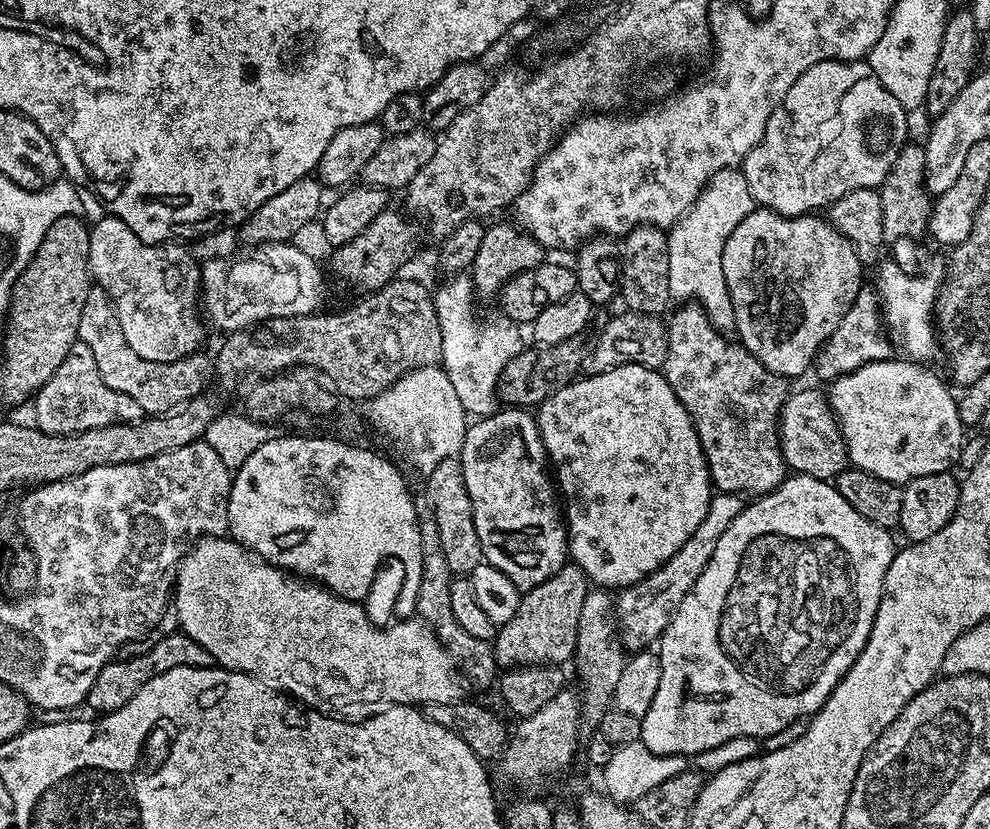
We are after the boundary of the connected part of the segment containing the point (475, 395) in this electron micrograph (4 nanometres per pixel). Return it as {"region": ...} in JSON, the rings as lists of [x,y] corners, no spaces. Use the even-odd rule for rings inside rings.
{"region":[[[454,274],[446,280],[433,293],[439,330],[442,333],[440,366],[453,383],[467,415],[474,418],[491,416],[500,404],[498,389],[502,370],[511,358],[516,358],[526,347],[523,329],[507,318],[501,319],[502,322],[480,322],[474,310],[476,291],[471,277]]]}

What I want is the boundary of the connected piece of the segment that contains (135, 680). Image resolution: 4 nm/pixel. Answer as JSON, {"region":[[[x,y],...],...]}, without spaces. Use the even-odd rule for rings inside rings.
{"region":[[[177,630],[174,634],[162,638],[151,650],[146,650],[146,654],[138,654],[129,660],[115,658],[109,660],[106,666],[102,666],[98,678],[94,678],[94,686],[90,686],[86,704],[96,711],[93,713],[107,714],[126,706],[126,702],[130,702],[130,698],[134,698],[134,694],[138,694],[138,690],[142,690],[142,686],[150,682],[150,678],[158,678],[158,674],[166,674],[166,670],[211,668],[213,664],[210,650],[198,646],[194,638],[185,636],[183,631]]]}

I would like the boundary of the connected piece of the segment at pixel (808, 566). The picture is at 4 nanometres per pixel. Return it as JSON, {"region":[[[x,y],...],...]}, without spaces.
{"region":[[[789,475],[773,492],[753,500],[756,501],[753,504],[751,501],[749,506],[744,507],[742,514],[734,518],[726,534],[718,538],[718,546],[714,546],[716,556],[710,558],[706,570],[698,574],[698,582],[688,591],[686,598],[682,598],[674,618],[670,618],[666,630],[660,635],[658,655],[662,678],[658,682],[658,694],[654,694],[654,702],[650,702],[650,710],[646,710],[640,721],[639,739],[639,743],[645,744],[654,754],[696,758],[701,752],[714,746],[722,746],[722,742],[730,742],[730,738],[774,736],[777,732],[786,731],[795,722],[796,716],[815,716],[826,698],[830,698],[841,678],[850,670],[850,666],[854,666],[858,654],[862,654],[870,638],[870,630],[874,626],[874,618],[878,614],[878,606],[884,593],[886,570],[890,570],[890,562],[898,551],[898,544],[892,541],[893,533],[862,518],[862,514],[858,514],[858,510],[854,510],[854,506],[850,506],[850,502],[842,498],[835,483],[813,476]]]}

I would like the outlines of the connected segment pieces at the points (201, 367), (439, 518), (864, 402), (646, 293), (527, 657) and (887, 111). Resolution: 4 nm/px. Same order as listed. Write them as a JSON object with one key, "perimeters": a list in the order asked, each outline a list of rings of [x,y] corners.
{"perimeters":[[[[98,286],[89,287],[86,302],[82,302],[78,339],[86,342],[86,346],[90,346],[94,353],[94,362],[98,362],[98,374],[102,374],[102,382],[106,382],[110,390],[118,390],[118,394],[130,394],[130,398],[142,406],[145,414],[163,414],[179,409],[196,396],[205,395],[204,387],[214,380],[214,360],[211,355],[184,356],[173,364],[138,358],[138,354],[130,350],[126,334],[122,334],[122,326],[108,292]]],[[[447,456],[432,472],[427,473],[427,499],[432,502],[434,518],[438,522],[438,538],[442,542],[442,554],[446,554],[446,566],[457,577],[467,577],[484,560],[484,551],[478,542],[478,530],[474,526],[474,514],[470,494],[462,474],[462,466],[456,456]]],[[[889,358],[870,362],[850,374],[831,381],[826,395],[828,405],[840,423],[844,445],[848,448],[851,467],[860,468],[874,478],[898,485],[909,484],[914,478],[926,474],[947,472],[957,463],[966,439],[966,426],[958,418],[957,397],[920,362],[907,358]]],[[[639,224],[632,232],[623,237],[620,249],[620,291],[619,299],[624,299],[623,307],[630,312],[641,312],[651,316],[660,316],[669,311],[668,304],[673,303],[670,294],[670,250],[668,249],[668,233],[663,228],[652,224]]],[[[566,562],[554,575],[529,592],[523,593],[520,605],[510,622],[499,625],[494,641],[496,663],[501,669],[519,668],[525,664],[563,665],[571,661],[578,642],[582,604],[590,591],[588,575],[577,564]]],[[[823,60],[810,66],[810,70],[806,70],[802,74],[802,78],[798,78],[798,82],[794,82],[794,86],[790,86],[790,90],[786,90],[786,98],[782,98],[782,102],[774,110],[774,114],[770,114],[770,118],[766,122],[766,130],[762,134],[758,146],[754,146],[754,150],[750,150],[750,154],[746,154],[742,171],[750,186],[752,197],[756,199],[757,205],[761,208],[769,208],[770,211],[783,216],[802,216],[820,210],[816,208],[827,209],[838,198],[842,198],[854,190],[879,189],[880,185],[884,183],[886,174],[890,174],[899,152],[902,151],[905,144],[909,143],[908,116],[909,113],[900,105],[898,98],[894,98],[894,94],[890,94],[890,90],[886,90],[880,85],[880,79],[874,74],[874,70],[868,63]]]]}

